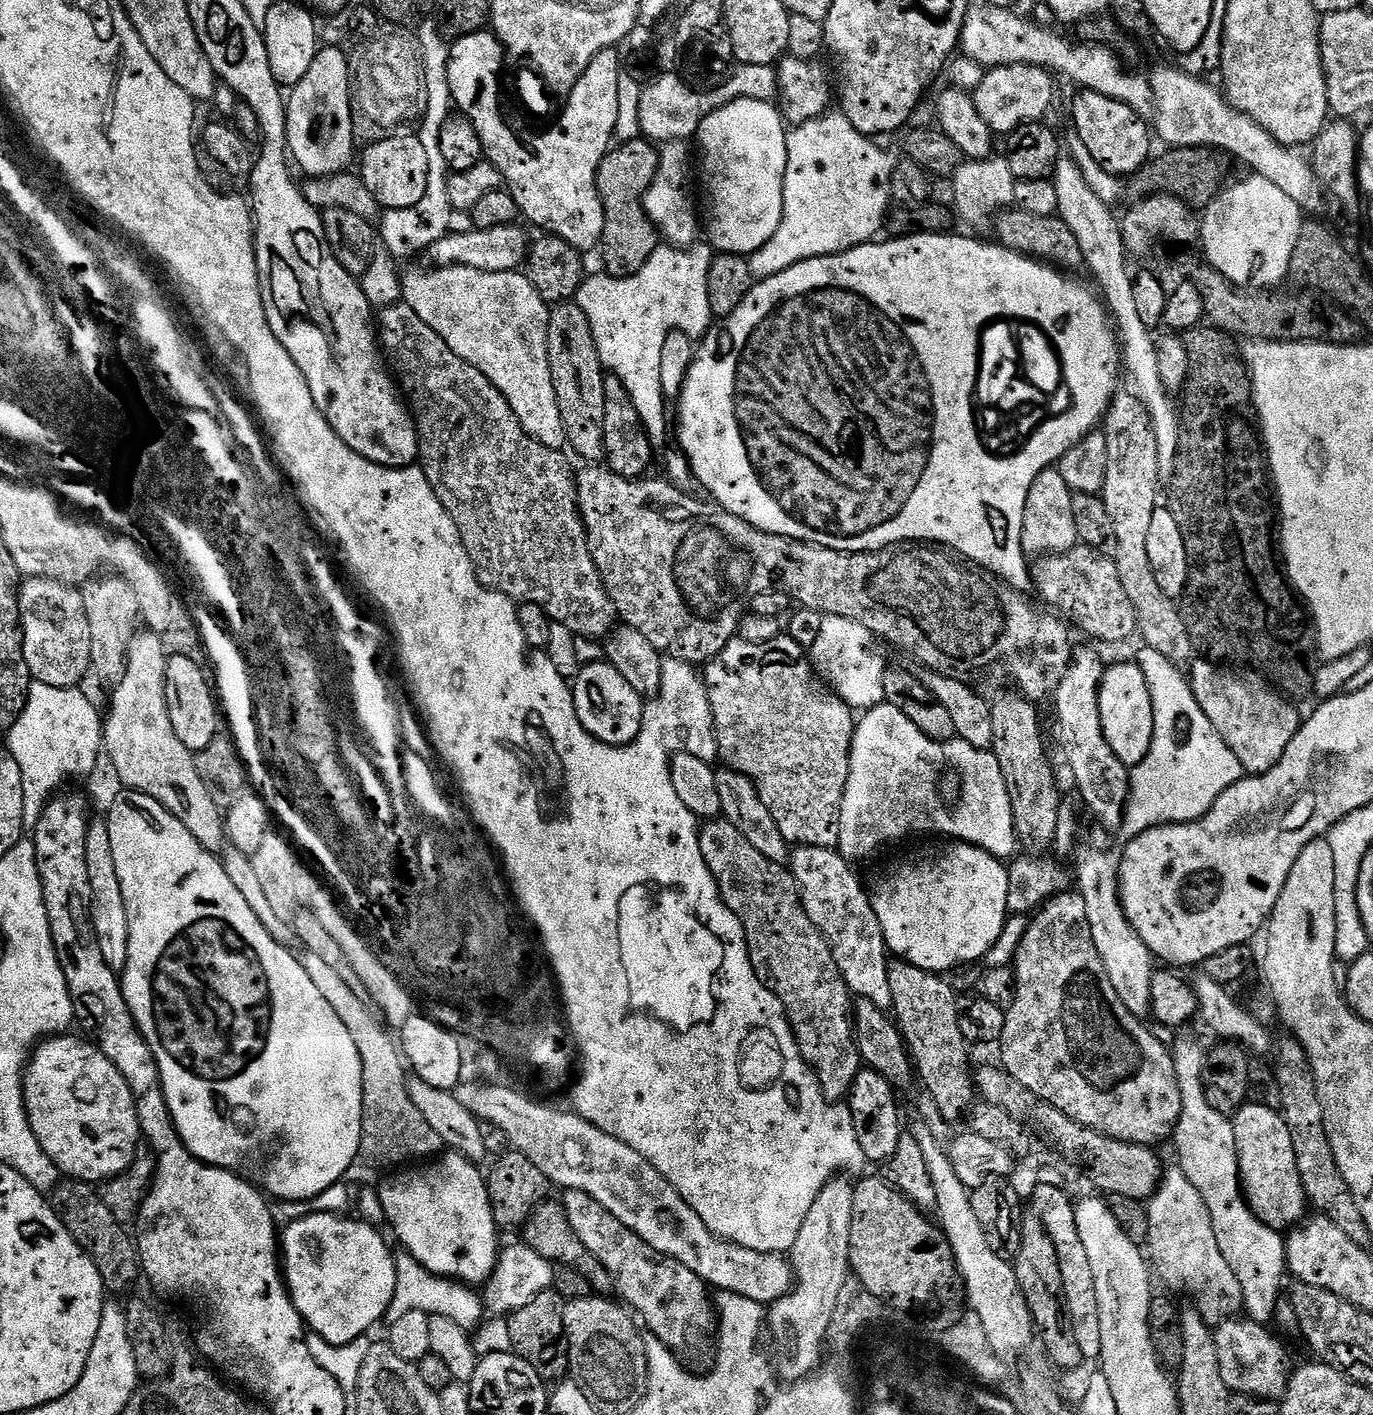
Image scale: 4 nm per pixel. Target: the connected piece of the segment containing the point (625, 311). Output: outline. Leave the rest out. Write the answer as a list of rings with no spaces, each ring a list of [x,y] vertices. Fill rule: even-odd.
[[[697,242],[689,248],[661,246],[654,250],[654,254],[650,254],[646,266],[642,266],[642,270],[638,270],[632,276],[589,275],[580,283],[574,297],[574,303],[580,307],[582,314],[586,314],[586,319],[590,322],[600,360],[611,375],[622,378],[622,386],[626,386],[630,402],[634,402],[634,410],[638,410],[638,418],[642,418],[642,426],[653,449],[656,450],[660,450],[668,440],[669,401],[662,388],[662,346],[665,345],[666,336],[671,331],[684,331],[690,337],[702,338],[708,333],[708,329],[713,327],[710,298],[706,298],[706,278],[710,274],[713,255],[713,249],[704,242]]]

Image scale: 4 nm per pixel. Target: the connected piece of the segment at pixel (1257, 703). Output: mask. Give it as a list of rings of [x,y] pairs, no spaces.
[[[1203,658],[1191,661],[1190,683],[1192,693],[1202,706],[1202,714],[1210,718],[1214,730],[1226,742],[1226,746],[1238,758],[1245,773],[1260,776],[1270,770],[1286,754],[1290,738],[1298,734],[1302,715],[1289,697],[1281,694],[1263,676],[1251,670],[1237,670]]]

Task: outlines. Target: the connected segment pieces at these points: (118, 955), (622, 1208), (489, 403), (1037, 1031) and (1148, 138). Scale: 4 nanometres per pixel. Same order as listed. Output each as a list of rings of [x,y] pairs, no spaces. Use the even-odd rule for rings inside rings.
[[[93,819],[86,834],[86,874],[90,874],[90,894],[92,895],[92,929],[102,950],[106,966],[116,973],[123,973],[128,961],[130,942],[130,918],[126,918],[126,898],[122,898],[122,882],[118,882],[118,870],[114,870],[114,850],[110,850],[110,830],[107,819]]]
[[[496,1082],[480,1083],[484,1084],[461,1083],[454,1092],[458,1102],[485,1125],[493,1124],[515,1151],[526,1154],[526,1158],[546,1174],[549,1185],[590,1194],[590,1198],[606,1206],[622,1226],[638,1234],[638,1238],[660,1254],[687,1266],[717,1291],[736,1293],[765,1306],[792,1291],[795,1272],[783,1255],[748,1250],[713,1235],[682,1194],[642,1158],[638,1150],[598,1130],[598,1126],[586,1122],[575,1111],[563,1112],[560,1108],[539,1104],[516,1088],[499,1088]]]
[[[397,302],[379,309],[378,343],[406,397],[409,409],[414,413],[416,433],[420,443],[419,467],[423,468],[442,506],[446,506],[446,510],[454,518],[458,534],[470,554],[472,565],[476,567],[476,575],[479,576],[481,584],[502,593],[503,596],[508,596],[517,605],[538,606],[552,619],[553,624],[568,627],[576,637],[585,636],[599,642],[604,640],[603,636],[611,637],[618,624],[616,607],[612,604],[610,594],[598,574],[598,566],[594,566],[594,558],[590,554],[588,535],[584,529],[584,520],[580,516],[580,506],[576,497],[576,472],[568,465],[567,458],[563,456],[565,453],[558,448],[542,446],[542,442],[526,434],[522,422],[518,422],[514,410],[510,410],[510,402],[506,402],[506,398],[492,385],[490,378],[486,378],[482,370],[474,370],[470,362],[462,362],[462,358],[458,358],[458,354],[454,354],[454,350],[450,350],[450,346],[446,346],[446,342],[442,342],[442,338],[438,338],[438,334],[434,334],[434,330],[430,330],[430,326],[426,326],[426,322],[422,322],[422,318],[418,318],[418,314],[414,314],[414,310],[410,310],[408,304]]]
[[[1065,890],[1052,896],[1029,919],[1028,928],[1022,936],[1014,959],[1016,975],[1016,993],[1013,1002],[1004,1013],[1004,1029],[998,1041],[1000,1048],[999,1063],[1014,1078],[1014,1082],[1022,1082],[1030,1094],[1042,1098],[1050,1106],[1062,1110],[1066,1118],[1074,1118],[1082,1126],[1090,1130],[1098,1130],[1098,1134],[1106,1134],[1110,1138],[1118,1138],[1131,1144],[1147,1144],[1156,1146],[1159,1140],[1167,1141],[1176,1130],[1176,1123],[1182,1114],[1182,1090],[1178,1090],[1178,1074],[1174,1070],[1172,1048],[1164,1045],[1150,1029],[1144,1025],[1141,1017],[1130,1014],[1126,1006],[1122,1006],[1122,998],[1114,991],[1110,978],[1106,974],[1106,966],[1102,966],[1102,958],[1098,954],[1098,946],[1094,946],[1094,938],[1090,934],[1090,921],[1086,914],[1086,902],[1079,890]]]
[[[1080,90],[1072,100],[1074,132],[1085,143],[1094,160],[1119,178],[1128,178],[1140,171],[1150,159],[1153,133],[1143,118],[1130,106],[1097,92]]]

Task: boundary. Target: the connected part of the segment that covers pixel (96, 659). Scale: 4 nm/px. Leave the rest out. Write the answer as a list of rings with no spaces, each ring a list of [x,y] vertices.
[[[117,576],[93,578],[81,587],[81,592],[90,627],[91,673],[114,686],[125,670],[128,647],[142,618],[138,594],[128,580]]]

